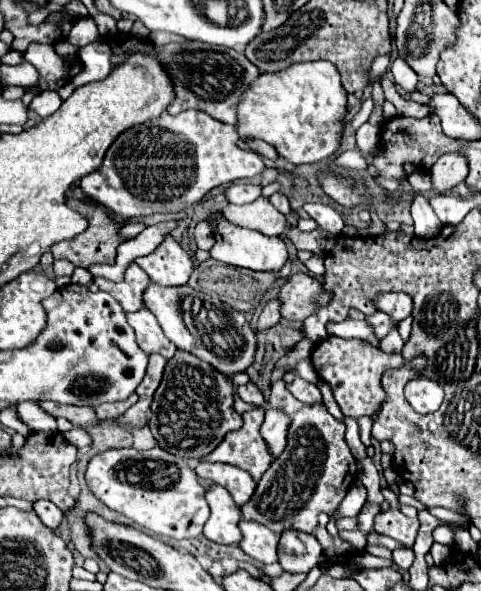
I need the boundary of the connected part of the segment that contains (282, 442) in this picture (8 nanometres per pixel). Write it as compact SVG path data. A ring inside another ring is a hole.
M268 408L264 422L260 426L260 434L264 438L264 442L268 444L268 450L272 454L272 458L278 458L286 446L286 430L288 430L288 418L286 414Z

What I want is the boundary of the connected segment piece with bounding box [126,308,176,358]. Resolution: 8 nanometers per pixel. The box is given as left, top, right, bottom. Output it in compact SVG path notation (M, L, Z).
M136 310L136 312L128 312L126 314L128 324L134 328L136 332L136 342L138 346L146 352L146 354L162 354L164 358L172 358L176 352L176 346L162 334L160 324L156 322L156 316L148 310Z

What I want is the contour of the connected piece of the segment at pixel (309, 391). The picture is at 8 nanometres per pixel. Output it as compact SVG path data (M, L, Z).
M296 376L296 380L290 383L290 386L286 386L286 388L288 388L300 402L304 402L304 404L322 404L322 394L320 394L320 390L318 390L314 384L302 380L300 376Z

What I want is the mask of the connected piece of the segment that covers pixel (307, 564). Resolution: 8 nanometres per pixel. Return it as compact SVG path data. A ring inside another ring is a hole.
M288 528L280 534L278 542L278 562L286 572L304 572L318 566L322 558L322 546L314 534L306 534Z

